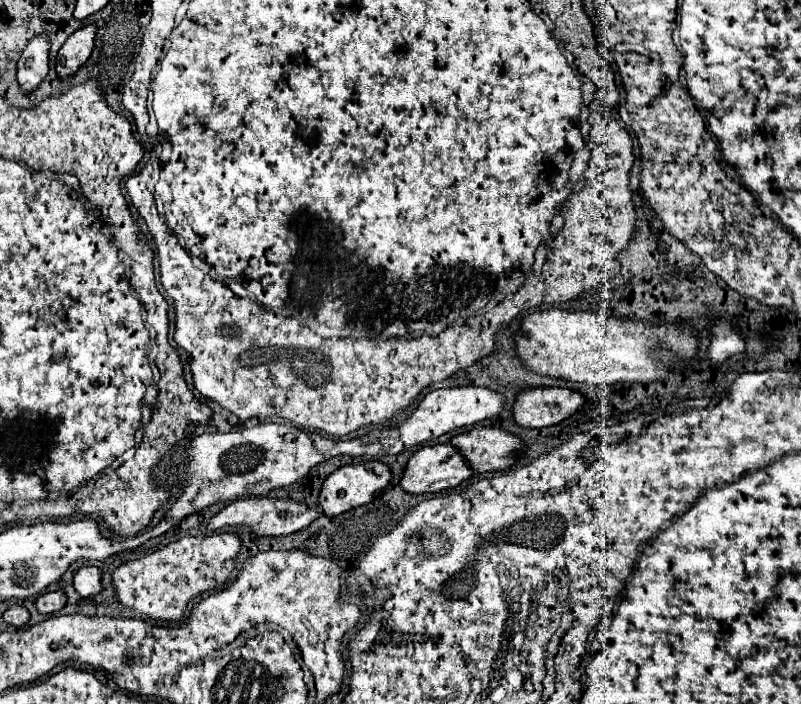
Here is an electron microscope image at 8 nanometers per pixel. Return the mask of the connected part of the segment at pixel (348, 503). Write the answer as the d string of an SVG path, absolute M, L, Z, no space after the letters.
M364 462L364 464L348 464L348 466L342 466L342 468L338 468L336 472L332 472L324 480L322 490L320 490L320 496L318 496L318 506L322 508L322 512L326 516L336 516L336 514L348 512L348 510L352 510L356 506L368 504L376 496L382 494L382 490L390 482L390 476L392 474L390 474L388 466L382 464L382 462Z

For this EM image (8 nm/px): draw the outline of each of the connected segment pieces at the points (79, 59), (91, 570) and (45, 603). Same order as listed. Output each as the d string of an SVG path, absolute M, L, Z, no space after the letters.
M88 24L78 28L58 50L58 62L56 62L56 72L60 78L76 74L76 70L88 60L92 46L94 46L94 36L96 36L96 26Z
M82 566L76 576L74 576L74 588L80 596L84 598L90 598L90 596L96 596L100 590L102 590L102 572L100 568L96 566Z
M62 590L44 592L36 600L36 608L38 608L40 614L54 614L54 612L62 610L64 604L66 604L66 594Z

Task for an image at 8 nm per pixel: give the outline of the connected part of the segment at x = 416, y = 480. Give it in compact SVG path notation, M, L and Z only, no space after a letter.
M434 444L434 446L424 446L414 452L414 456L408 460L408 464L404 468L400 486L408 494L436 494L440 490L458 486L460 482L468 480L472 474L474 472L470 470L470 466L462 458L462 454L456 452L456 448L452 444Z

